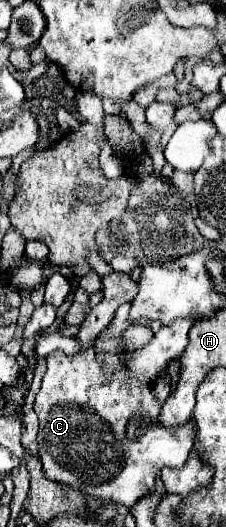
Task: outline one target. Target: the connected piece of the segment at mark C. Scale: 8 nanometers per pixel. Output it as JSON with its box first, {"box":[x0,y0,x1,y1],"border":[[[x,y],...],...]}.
{"box":[34,348,193,508],"border":[[[87,348],[75,356],[53,352],[47,356],[47,372],[34,402],[39,419],[39,458],[43,462],[45,476],[73,486],[87,496],[133,508],[135,502],[145,498],[155,488],[155,480],[161,470],[181,468],[193,448],[193,428],[189,424],[165,428],[159,422],[161,408],[163,402],[153,396],[151,384],[139,382],[135,376],[127,376],[121,370],[107,370],[107,366],[97,360],[93,348]]]}

